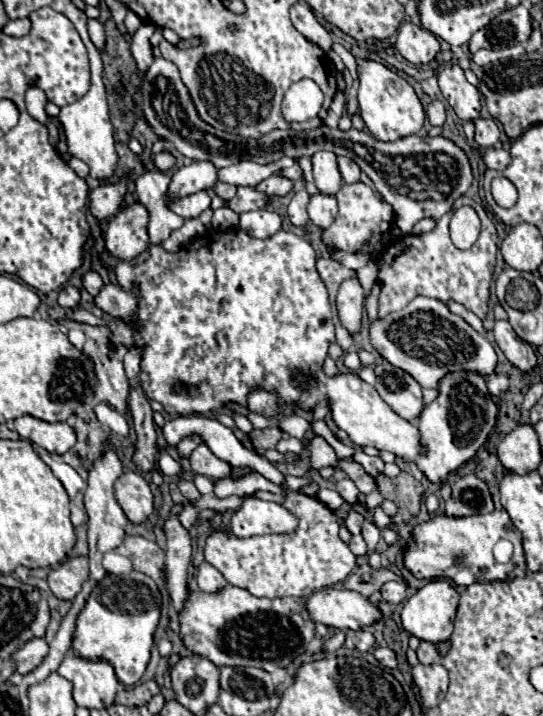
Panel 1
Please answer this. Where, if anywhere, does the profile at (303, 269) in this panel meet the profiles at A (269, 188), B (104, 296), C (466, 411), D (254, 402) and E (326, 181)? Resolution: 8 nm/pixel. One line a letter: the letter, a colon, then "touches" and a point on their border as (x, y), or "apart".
A: apart
B: touches (136, 305)
C: touches (420, 443)
D: touches (267, 391)
E: apart

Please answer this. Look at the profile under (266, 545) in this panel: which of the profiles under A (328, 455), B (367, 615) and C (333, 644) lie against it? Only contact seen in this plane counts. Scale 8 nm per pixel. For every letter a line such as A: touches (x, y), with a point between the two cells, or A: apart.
A: apart
B: touches (324, 587)
C: apart

